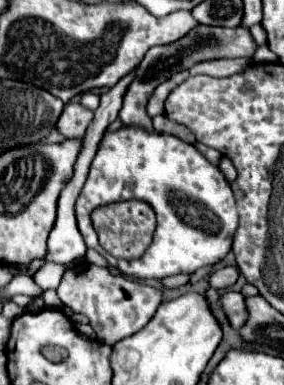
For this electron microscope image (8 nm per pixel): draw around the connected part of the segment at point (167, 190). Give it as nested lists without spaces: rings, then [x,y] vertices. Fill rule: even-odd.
[[[122,127],[114,133],[104,133],[100,147],[96,151],[96,157],[90,165],[88,179],[84,183],[84,189],[78,197],[76,203],[76,219],[78,219],[78,229],[86,241],[88,247],[96,249],[98,253],[106,253],[106,261],[120,269],[128,277],[136,279],[164,279],[168,275],[178,275],[178,273],[194,273],[202,267],[208,265],[218,265],[228,251],[232,249],[232,237],[238,227],[238,205],[234,199],[234,193],[230,189],[230,183],[224,179],[220,169],[212,165],[202,153],[196,151],[194,145],[180,141],[178,137],[164,135],[164,133],[148,133],[140,127]],[[126,199],[142,199],[152,205],[156,211],[158,227],[154,231],[152,245],[146,249],[146,253],[140,259],[134,261],[124,261],[116,259],[110,253],[106,253],[96,237],[96,231],[90,221],[90,211],[96,209],[98,205],[114,203],[114,201],[126,201]]]

